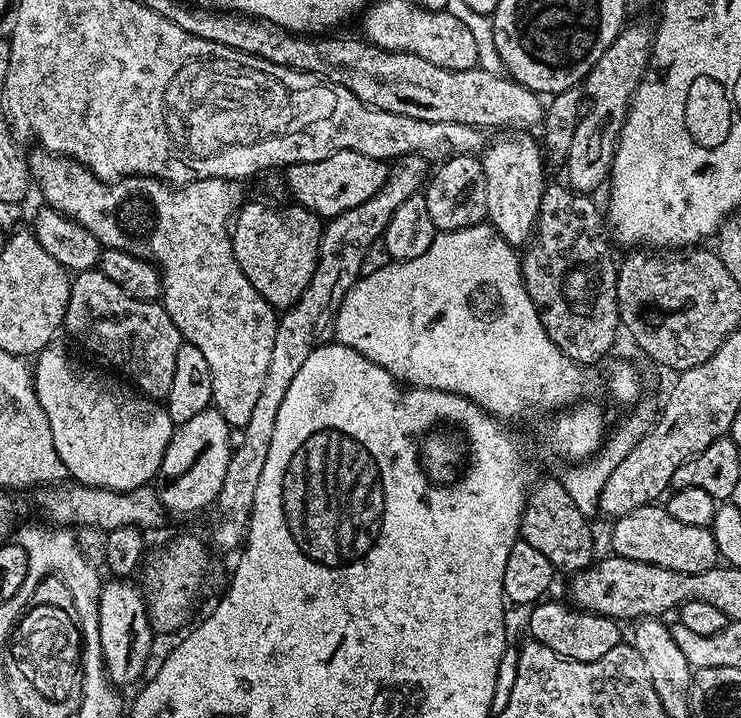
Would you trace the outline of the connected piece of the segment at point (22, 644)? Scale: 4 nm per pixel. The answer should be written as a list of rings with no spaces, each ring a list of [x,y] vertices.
[[[37,603],[28,615],[17,621],[13,629],[13,637],[10,641],[8,652],[10,658],[18,662],[18,668],[30,682],[37,687],[38,694],[55,701],[68,700],[72,692],[77,691],[80,681],[80,669],[82,666],[83,641],[82,633],[75,617],[67,610],[54,604]]]

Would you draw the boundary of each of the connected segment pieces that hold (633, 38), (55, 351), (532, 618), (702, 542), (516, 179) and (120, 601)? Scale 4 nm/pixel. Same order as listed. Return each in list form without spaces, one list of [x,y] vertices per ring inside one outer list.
[[[625,23],[614,42],[594,62],[588,71],[587,80],[582,88],[591,102],[591,109],[586,116],[580,118],[578,130],[574,130],[574,138],[570,142],[568,157],[562,161],[562,168],[568,171],[566,183],[575,192],[595,193],[600,183],[609,179],[616,145],[620,142],[620,131],[628,113],[628,103],[639,86],[644,72],[648,68],[648,59],[652,56],[653,25]]]
[[[60,342],[47,344],[34,360],[34,383],[38,402],[42,410],[46,410],[46,422],[50,422],[50,434],[54,434],[54,450],[66,466],[68,476],[86,488],[129,492],[151,485],[152,479],[157,479],[166,446],[170,446],[174,425],[163,403],[141,394],[123,379],[112,376],[79,364]]]
[[[553,598],[537,603],[528,616],[528,633],[531,639],[537,640],[542,646],[550,646],[554,654],[565,656],[568,660],[578,662],[594,662],[602,658],[614,646],[622,643],[621,625],[609,616],[600,616],[596,612],[586,612],[571,603],[559,604]]]
[[[659,503],[638,506],[638,510],[630,510],[630,514],[615,517],[613,524],[616,525],[612,528],[611,551],[622,558],[686,574],[705,572],[721,563],[722,559],[711,528],[677,522],[669,514],[667,507]]]
[[[528,134],[504,136],[487,145],[482,153],[486,174],[488,220],[503,240],[513,246],[527,245],[536,231],[536,219],[546,187],[541,147]]]
[[[112,578],[100,590],[100,641],[108,679],[117,686],[132,684],[145,675],[148,655],[152,652],[154,629],[148,615],[145,593],[128,578]]]

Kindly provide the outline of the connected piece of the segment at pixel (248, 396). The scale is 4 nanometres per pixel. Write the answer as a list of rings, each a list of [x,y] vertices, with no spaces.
[[[43,150],[31,153],[30,167],[35,187],[40,187],[44,195],[45,205],[86,226],[86,230],[90,230],[104,248],[126,250],[160,269],[164,309],[170,314],[174,326],[178,326],[181,337],[198,346],[210,366],[212,404],[226,418],[229,429],[243,430],[246,422],[250,422],[250,414],[258,403],[266,370],[270,366],[278,312],[254,288],[235,260],[230,225],[246,200],[240,189],[241,181],[206,178],[173,186],[155,176],[125,176],[122,180],[109,182],[99,180],[77,160]]]

